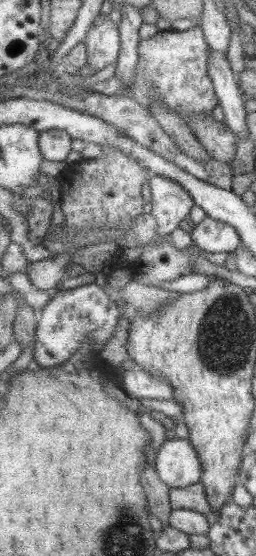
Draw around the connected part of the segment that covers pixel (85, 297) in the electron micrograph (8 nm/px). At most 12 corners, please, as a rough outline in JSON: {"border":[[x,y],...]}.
{"border":[[97,281],[55,288],[33,364],[62,364],[111,338],[119,309]]}

